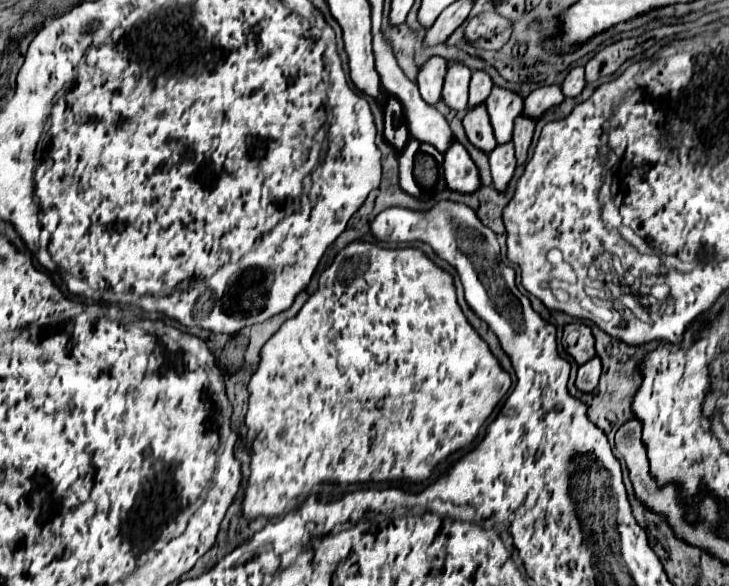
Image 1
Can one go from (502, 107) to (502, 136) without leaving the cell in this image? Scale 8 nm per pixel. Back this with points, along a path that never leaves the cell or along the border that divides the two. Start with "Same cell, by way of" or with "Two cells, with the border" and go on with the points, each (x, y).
Same cell, by way of (506, 122)

